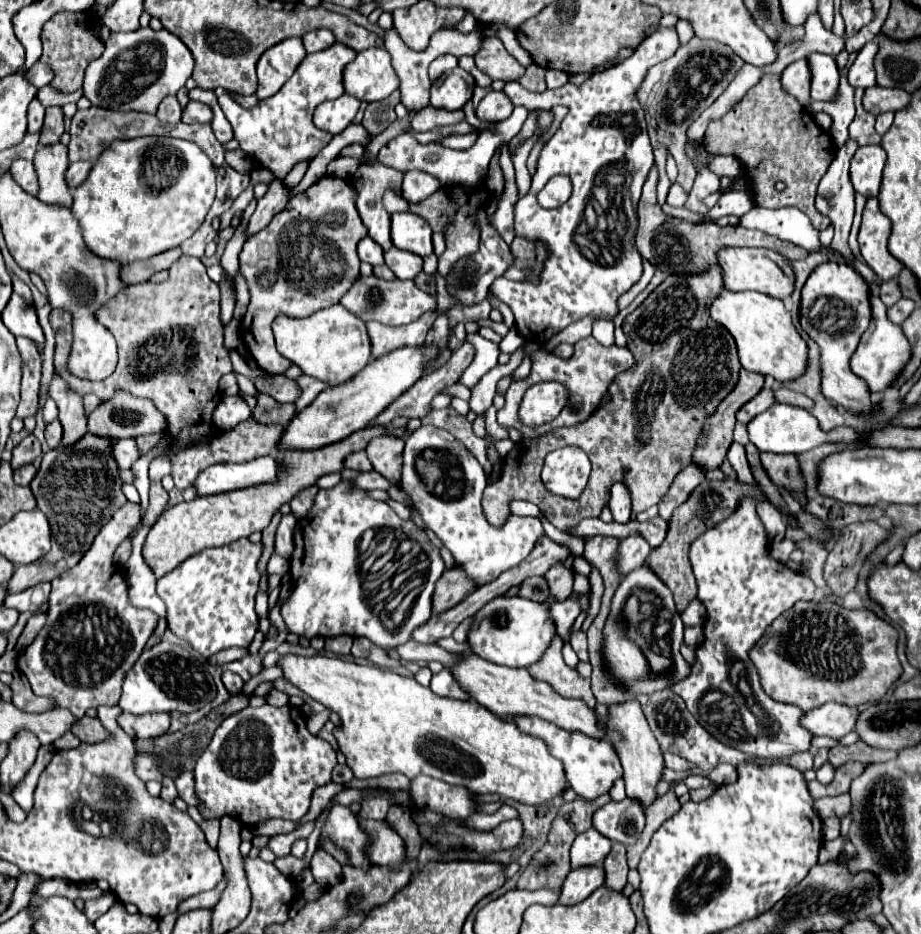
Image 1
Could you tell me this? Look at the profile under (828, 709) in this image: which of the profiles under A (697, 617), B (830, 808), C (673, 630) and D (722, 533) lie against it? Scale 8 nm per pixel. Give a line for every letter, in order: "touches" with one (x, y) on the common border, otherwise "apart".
A: apart
B: apart
C: apart
D: touches (802, 726)

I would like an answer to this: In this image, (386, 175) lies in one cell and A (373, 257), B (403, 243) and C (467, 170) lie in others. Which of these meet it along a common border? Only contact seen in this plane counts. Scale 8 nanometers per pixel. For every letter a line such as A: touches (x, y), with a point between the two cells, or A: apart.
A: touches (376, 242)
B: touches (390, 230)
C: touches (390, 167)

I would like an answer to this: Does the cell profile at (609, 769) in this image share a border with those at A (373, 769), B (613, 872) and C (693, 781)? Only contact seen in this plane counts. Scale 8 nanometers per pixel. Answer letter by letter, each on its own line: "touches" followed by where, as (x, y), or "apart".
A: touches (545, 745)
B: apart
C: apart

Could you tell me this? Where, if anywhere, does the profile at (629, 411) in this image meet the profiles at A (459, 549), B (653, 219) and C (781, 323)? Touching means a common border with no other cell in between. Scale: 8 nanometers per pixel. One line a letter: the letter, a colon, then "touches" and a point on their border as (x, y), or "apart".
A: touches (486, 515)
B: touches (695, 274)
C: touches (722, 325)

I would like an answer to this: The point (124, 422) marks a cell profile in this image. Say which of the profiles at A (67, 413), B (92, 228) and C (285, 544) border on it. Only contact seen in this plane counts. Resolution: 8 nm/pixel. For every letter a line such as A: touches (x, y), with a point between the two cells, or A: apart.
A: touches (87, 425)
B: apart
C: apart

